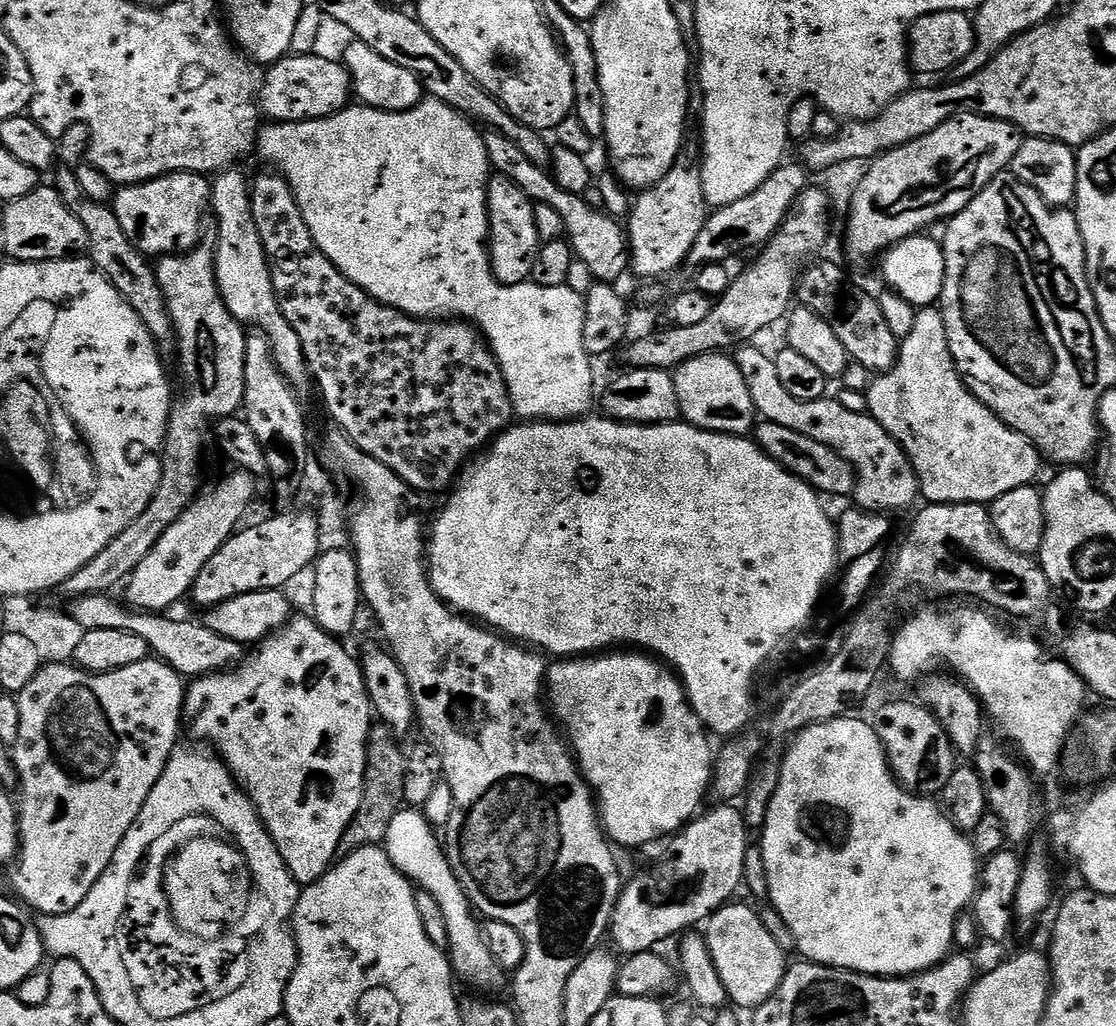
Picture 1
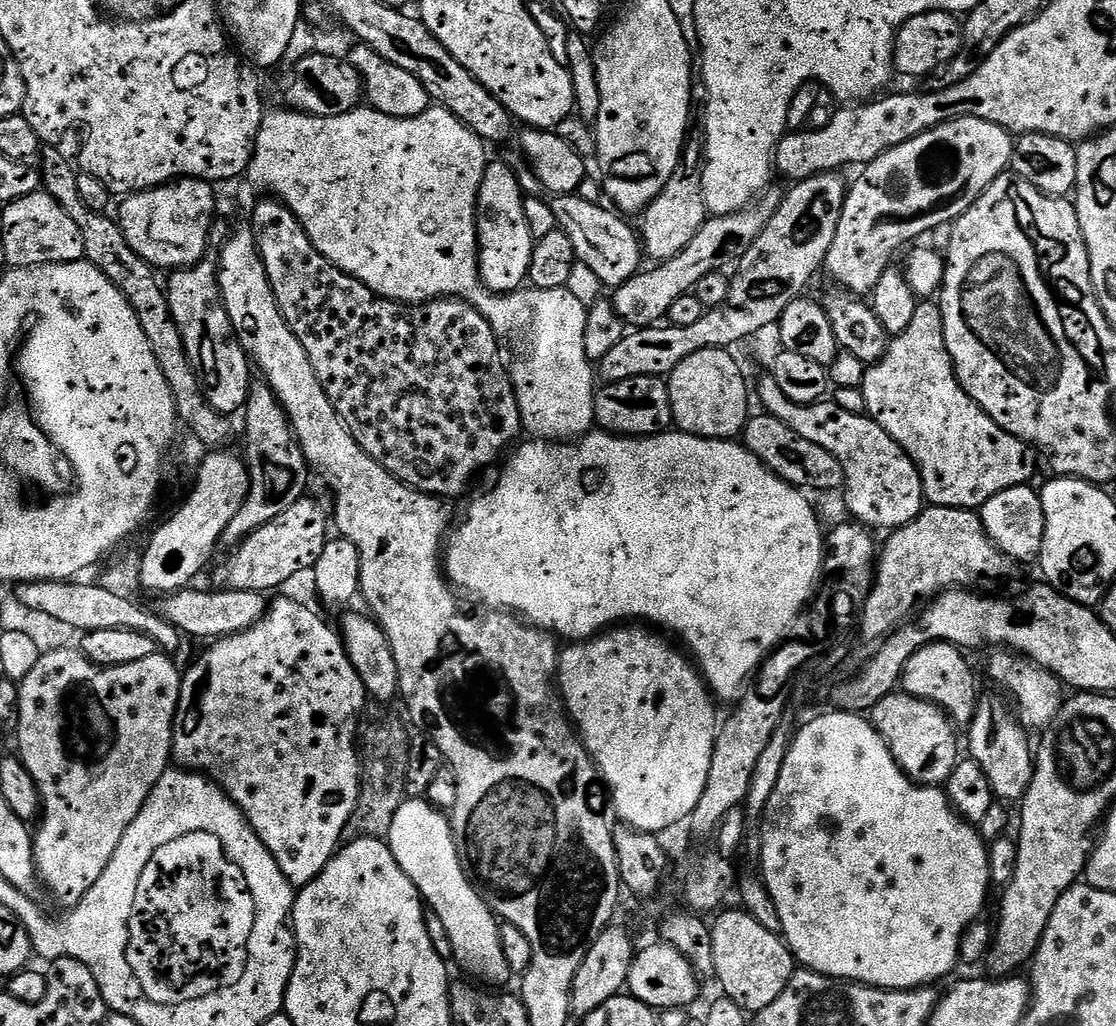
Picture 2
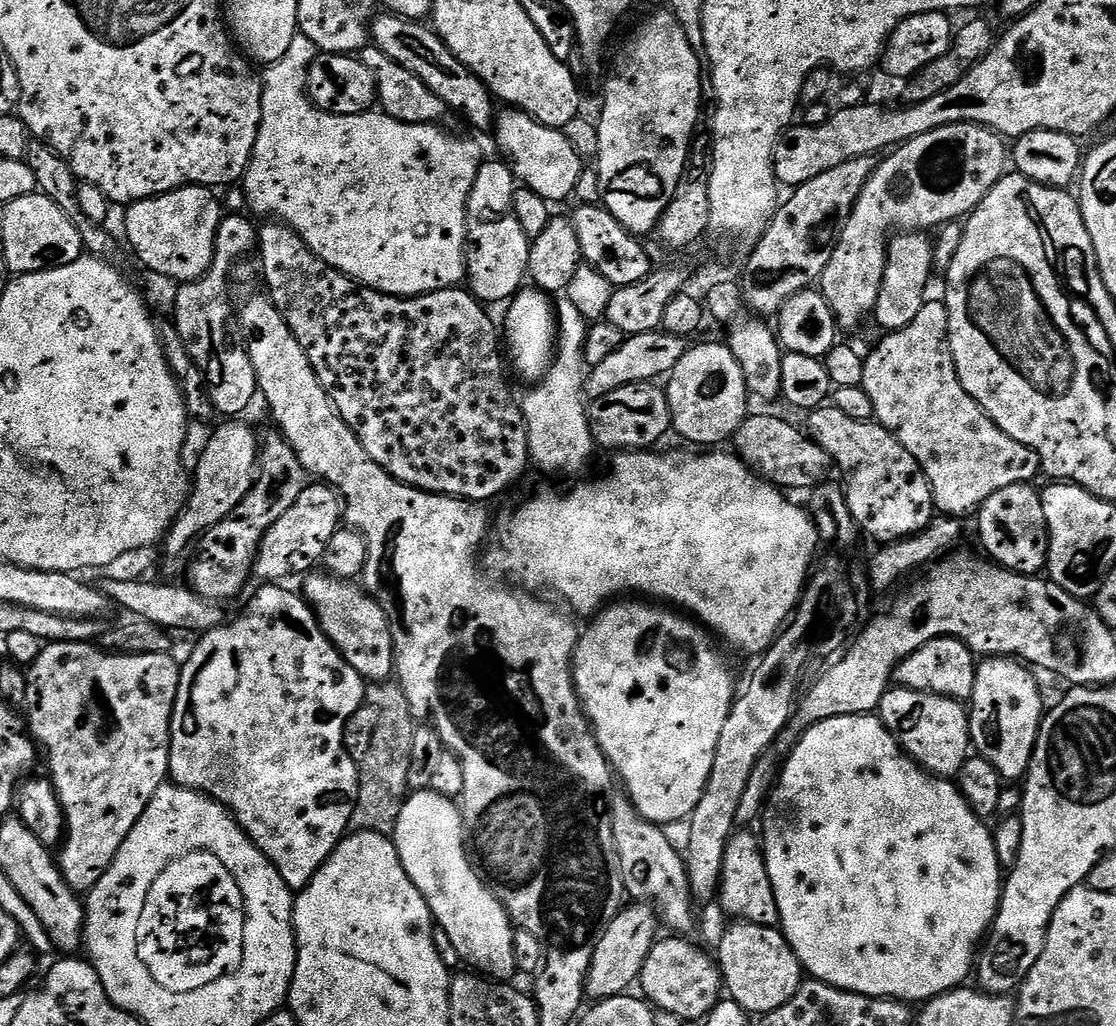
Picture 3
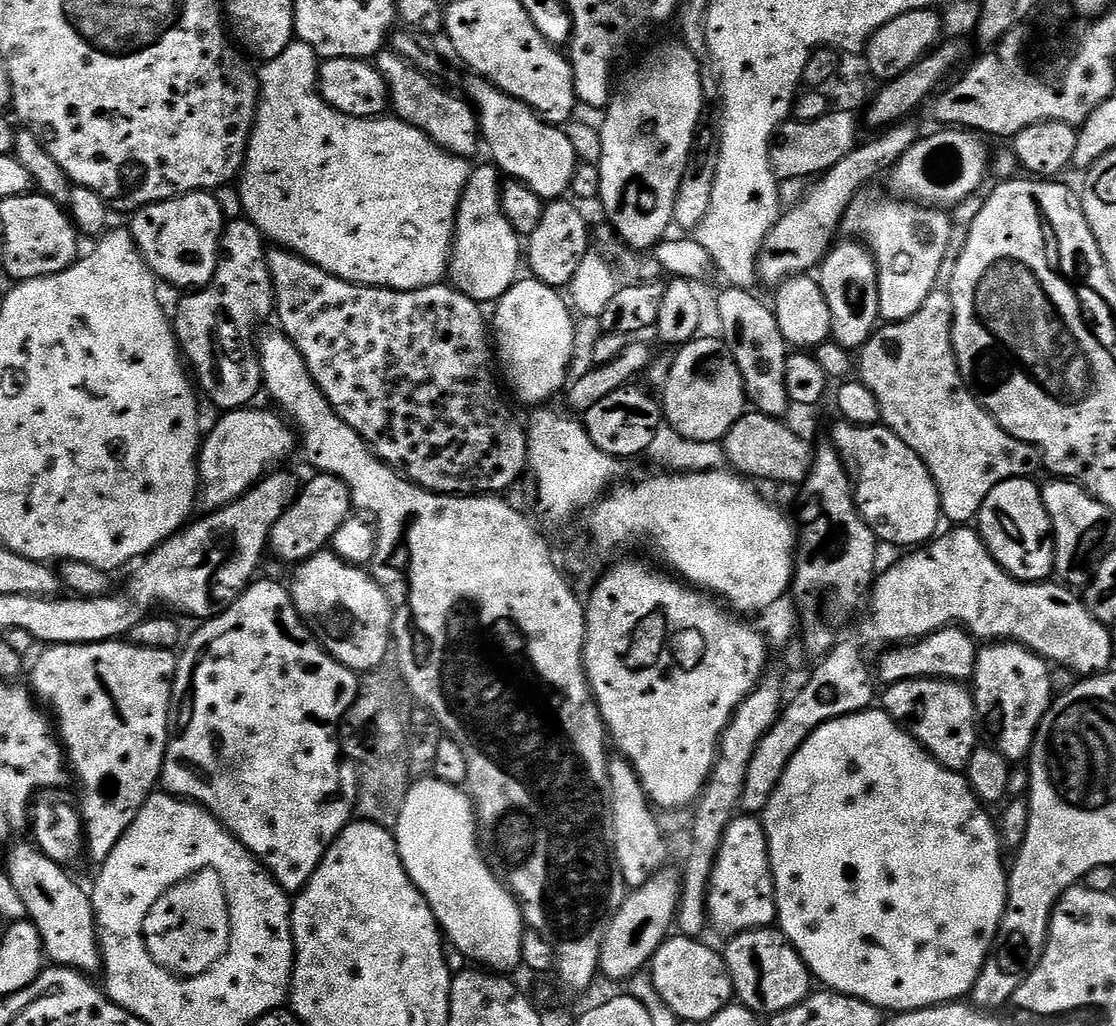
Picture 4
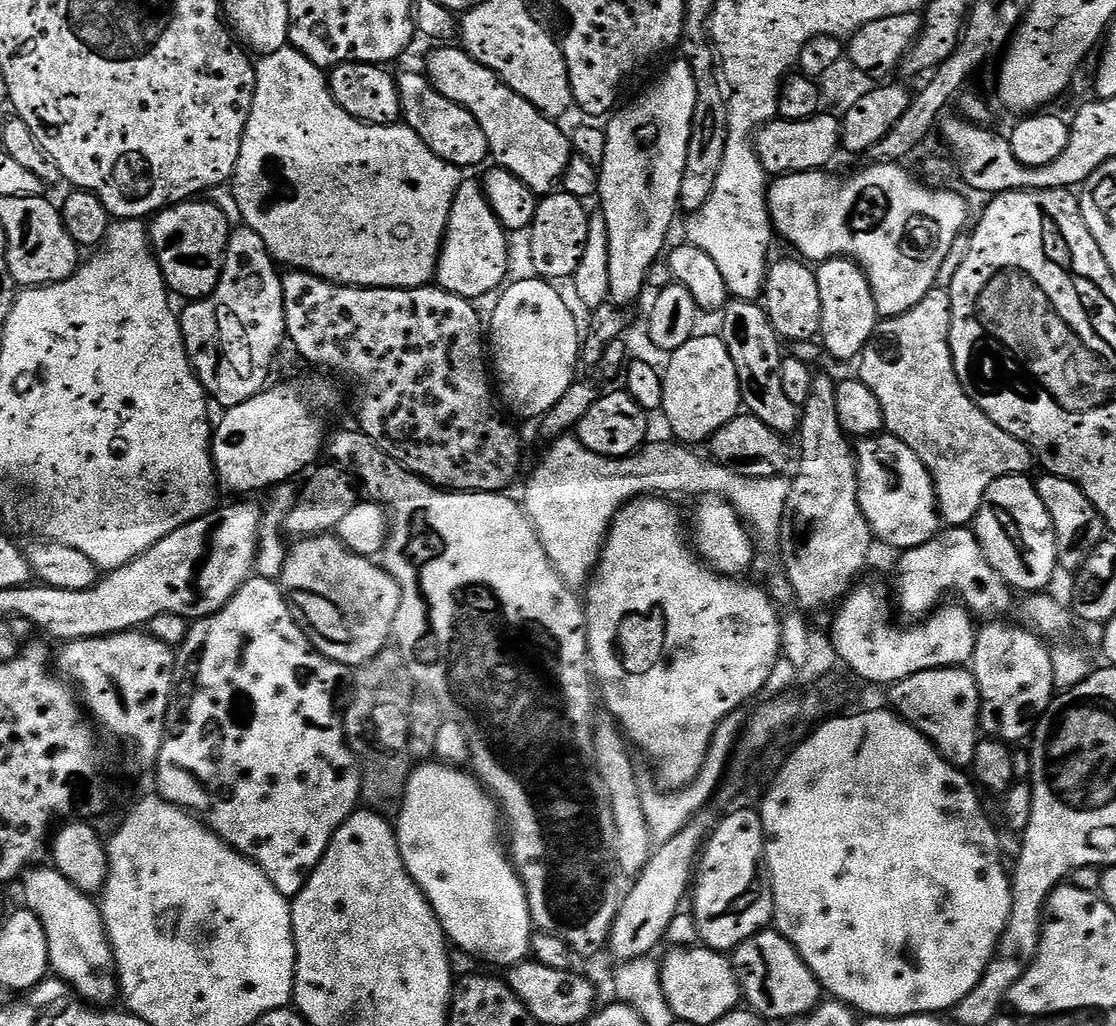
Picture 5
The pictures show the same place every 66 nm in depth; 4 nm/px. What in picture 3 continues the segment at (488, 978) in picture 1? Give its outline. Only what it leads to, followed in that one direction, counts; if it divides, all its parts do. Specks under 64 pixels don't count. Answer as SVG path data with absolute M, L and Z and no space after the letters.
M413 791L404 801L402 814L398 814L394 839L406 874L426 898L433 921L449 935L461 961L469 960L473 969L489 978L511 981L518 972L514 921L470 859L461 805L441 792Z

